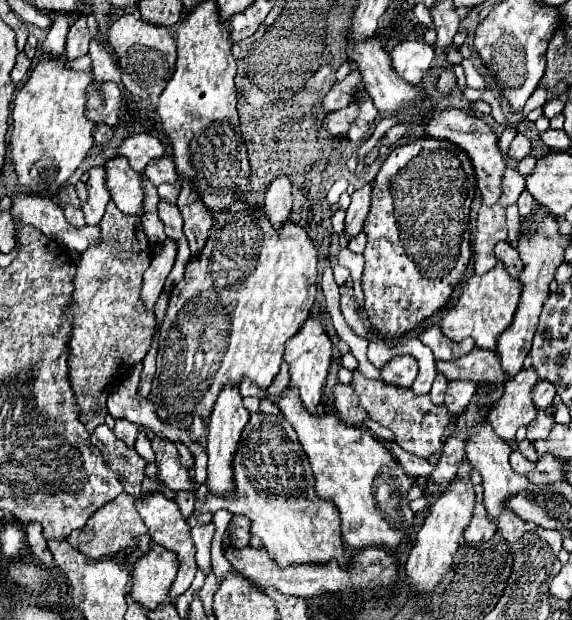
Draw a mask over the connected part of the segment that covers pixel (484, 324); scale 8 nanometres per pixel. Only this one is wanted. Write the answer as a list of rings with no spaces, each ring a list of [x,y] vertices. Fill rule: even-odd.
[[[497,262],[497,266],[485,274],[471,276],[457,302],[451,304],[447,314],[443,316],[441,332],[455,342],[461,342],[463,338],[473,338],[479,348],[495,350],[495,340],[507,330],[507,326],[511,326],[521,288],[523,284],[509,276],[507,268],[503,268],[503,262]]]

